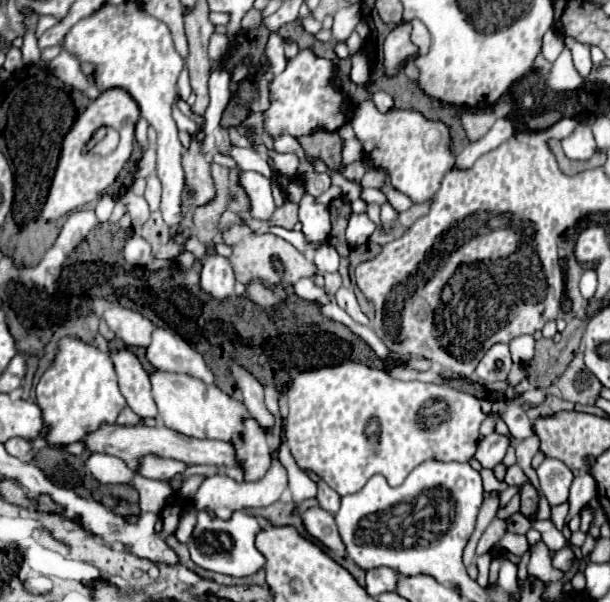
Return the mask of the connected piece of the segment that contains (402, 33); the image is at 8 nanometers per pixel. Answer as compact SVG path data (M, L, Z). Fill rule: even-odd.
M409 24L397 26L385 40L385 68L387 74L395 74L399 66L417 52L417 46L409 40Z

